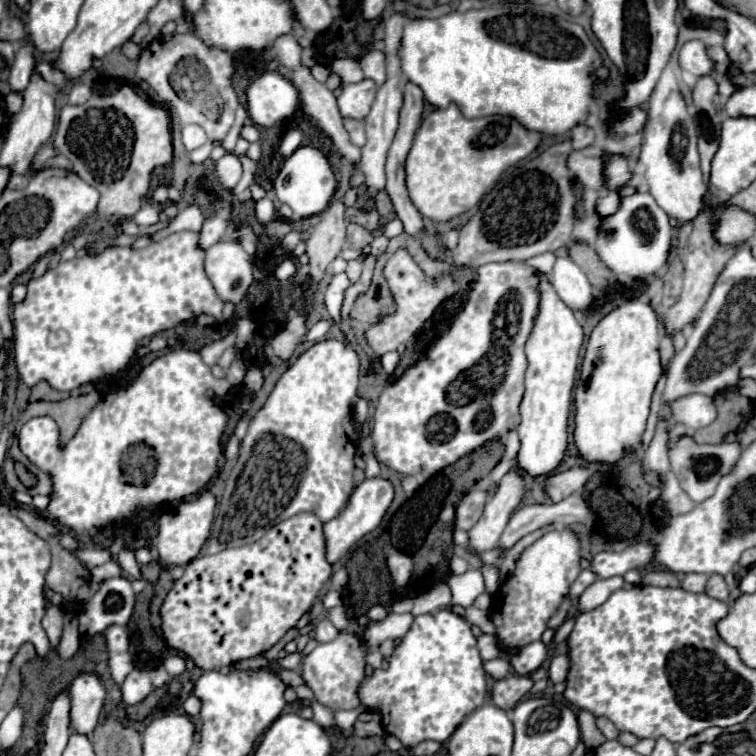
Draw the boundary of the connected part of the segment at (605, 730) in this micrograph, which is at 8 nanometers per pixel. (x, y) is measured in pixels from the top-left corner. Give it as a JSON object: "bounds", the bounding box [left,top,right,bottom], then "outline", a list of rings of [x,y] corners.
{"bounds":[596,718,620,740],"outline":[[[596,718],[596,724],[598,724],[600,732],[606,736],[606,740],[616,740],[618,738],[620,732],[616,730],[616,726],[608,718]]]}

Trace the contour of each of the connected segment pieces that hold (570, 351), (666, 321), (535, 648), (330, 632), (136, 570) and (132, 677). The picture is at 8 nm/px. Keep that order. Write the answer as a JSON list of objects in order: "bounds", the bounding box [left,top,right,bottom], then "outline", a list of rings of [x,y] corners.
[{"bounds":[516,272,584,474],"outline":[[[538,272],[538,314],[534,318],[532,332],[526,342],[526,394],[520,406],[520,426],[516,428],[520,434],[520,452],[516,456],[516,464],[528,474],[550,474],[566,452],[566,426],[568,412],[572,402],[572,388],[578,370],[578,352],[584,342],[582,326],[578,324],[574,312],[558,298],[556,290],[550,284],[548,274]]]},{"bounds":[646,210,736,334],"outline":[[[706,210],[696,220],[682,224],[676,236],[678,248],[670,260],[670,268],[666,276],[662,274],[656,276],[652,284],[646,288],[648,304],[658,314],[664,334],[674,334],[676,330],[684,330],[688,324],[692,324],[698,318],[702,306],[706,304],[712,292],[712,284],[716,282],[716,276],[720,274],[720,268],[724,268],[724,264],[736,252],[734,246],[722,246],[714,242],[712,238],[714,222],[716,222],[716,214],[712,210]]]},{"bounds":[510,640,548,676],"outline":[[[538,640],[538,642],[532,642],[532,644],[520,648],[512,656],[510,662],[512,662],[512,668],[514,668],[516,674],[530,676],[534,670],[538,670],[542,666],[542,662],[546,660],[546,654],[548,654],[548,650],[546,650],[544,642]]]},{"bounds":[314,618,340,642],"outline":[[[328,618],[320,620],[320,622],[316,624],[316,628],[314,628],[314,640],[316,640],[316,642],[330,642],[330,640],[334,640],[338,634],[340,634],[340,632],[334,628],[334,624],[332,624]]]},{"bounds":[117,547,141,580],"outline":[[[121,547],[117,561],[123,570],[124,576],[131,577],[129,578],[130,580],[141,577],[140,567],[136,561],[135,552],[133,550]]]},{"bounds":[122,668,152,706],"outline":[[[138,668],[132,670],[122,684],[122,700],[128,706],[142,702],[150,692],[152,692],[152,680],[146,670],[138,670]]]}]

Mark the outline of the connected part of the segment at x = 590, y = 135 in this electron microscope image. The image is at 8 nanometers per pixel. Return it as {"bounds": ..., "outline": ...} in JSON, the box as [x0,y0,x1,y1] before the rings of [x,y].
{"bounds":[568,126,594,150],"outline":[[[576,126],[576,128],[568,134],[568,138],[572,140],[572,146],[574,146],[576,150],[582,150],[582,148],[586,148],[586,146],[590,146],[590,144],[594,142],[594,130],[588,128],[588,126]]]}

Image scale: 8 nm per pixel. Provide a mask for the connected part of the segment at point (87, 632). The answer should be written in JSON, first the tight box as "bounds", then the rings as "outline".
{"bounds":[80,576,134,638],"outline":[[[118,576],[104,580],[98,592],[80,610],[80,634],[92,638],[108,626],[126,626],[134,610],[134,590],[128,578]]]}

